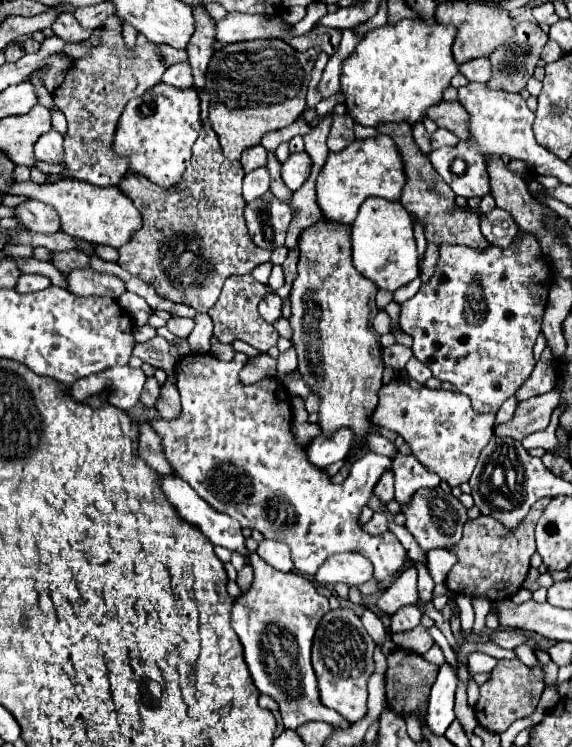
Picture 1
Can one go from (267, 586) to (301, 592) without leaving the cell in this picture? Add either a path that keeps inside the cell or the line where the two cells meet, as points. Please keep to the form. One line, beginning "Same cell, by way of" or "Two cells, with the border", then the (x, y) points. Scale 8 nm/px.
Same cell, by way of (284, 588)

